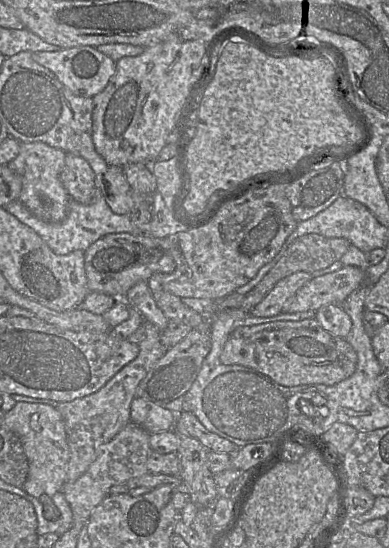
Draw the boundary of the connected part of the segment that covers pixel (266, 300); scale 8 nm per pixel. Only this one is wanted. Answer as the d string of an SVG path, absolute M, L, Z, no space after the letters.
M296 272L283 278L249 312L256 317L285 314L281 313L284 303L312 278L313 275L307 272Z

